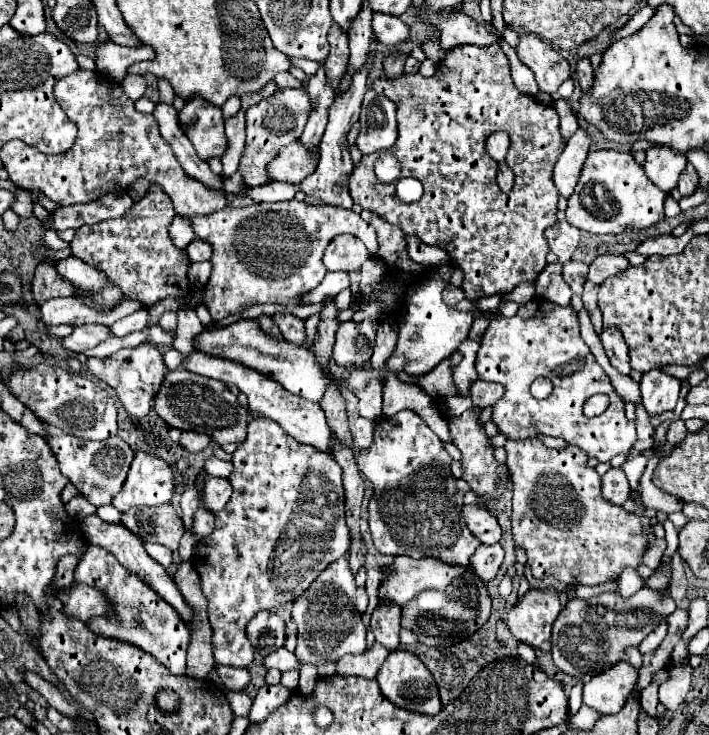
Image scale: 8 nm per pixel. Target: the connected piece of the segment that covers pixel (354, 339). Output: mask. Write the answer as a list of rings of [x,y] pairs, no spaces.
[[[369,318],[359,324],[355,322],[339,324],[337,342],[333,348],[335,364],[345,368],[367,366],[375,346],[375,332],[377,332],[377,322]]]

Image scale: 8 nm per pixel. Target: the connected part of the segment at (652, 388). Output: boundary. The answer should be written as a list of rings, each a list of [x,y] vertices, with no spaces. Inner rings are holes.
[[[653,368],[643,372],[641,376],[641,396],[645,410],[649,414],[661,414],[665,410],[673,410],[679,398],[681,380],[663,372],[661,368]]]

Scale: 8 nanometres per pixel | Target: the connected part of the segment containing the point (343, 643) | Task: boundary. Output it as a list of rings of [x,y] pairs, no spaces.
[[[339,558],[293,602],[293,620],[299,628],[295,648],[299,666],[313,664],[319,668],[327,662],[335,664],[345,654],[363,654],[367,650],[365,626],[355,608],[355,588],[347,558]]]

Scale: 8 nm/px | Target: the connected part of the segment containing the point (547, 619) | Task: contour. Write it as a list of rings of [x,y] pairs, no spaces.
[[[529,588],[507,614],[511,634],[533,648],[541,646],[551,636],[551,626],[561,612],[561,602],[555,588]]]

